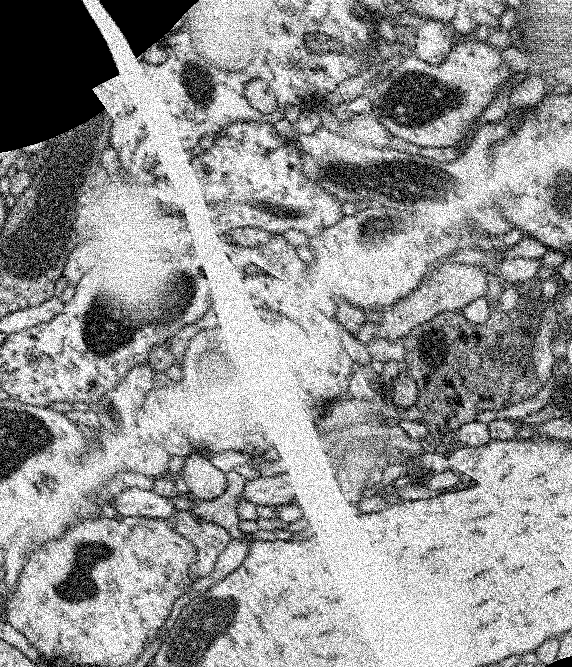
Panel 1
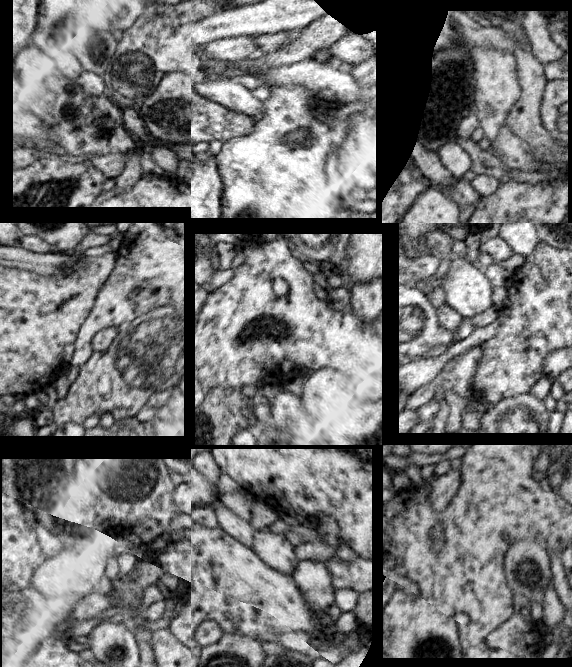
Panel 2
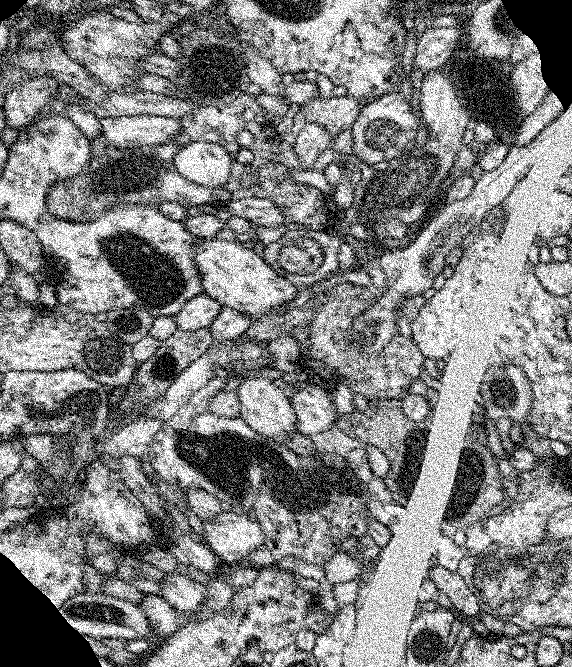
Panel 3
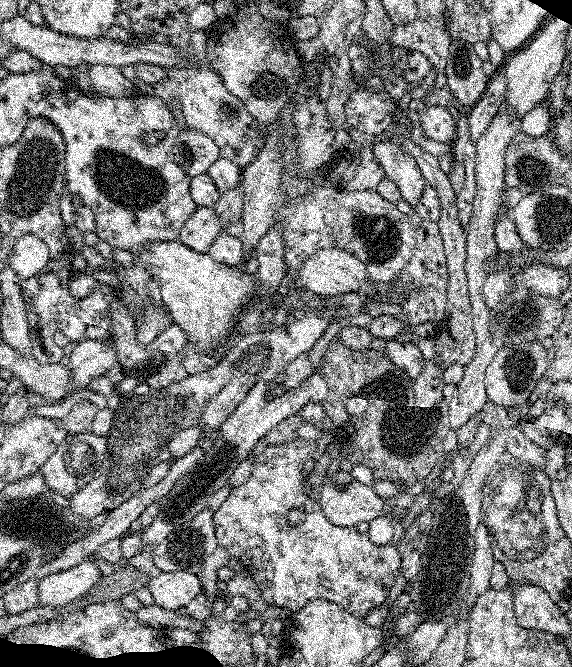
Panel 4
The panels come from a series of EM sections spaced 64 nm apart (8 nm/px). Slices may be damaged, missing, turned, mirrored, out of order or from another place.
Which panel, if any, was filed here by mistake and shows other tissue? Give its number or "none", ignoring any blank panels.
1

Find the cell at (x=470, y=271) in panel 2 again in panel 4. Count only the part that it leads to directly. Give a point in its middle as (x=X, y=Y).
(x=91, y=359)

